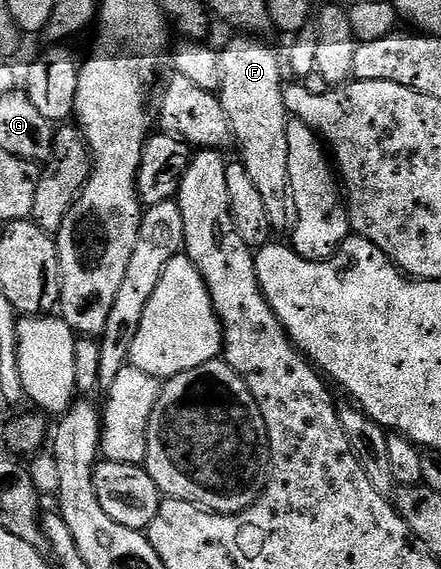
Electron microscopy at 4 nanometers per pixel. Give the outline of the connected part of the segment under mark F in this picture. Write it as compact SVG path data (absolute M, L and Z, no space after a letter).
M259 38L231 40L219 52L221 82L219 104L225 110L234 143L239 144L241 162L249 170L249 178L257 182L257 190L265 201L272 229L286 229L289 224L291 183L289 182L289 115L282 101L285 76L279 73L279 56Z

